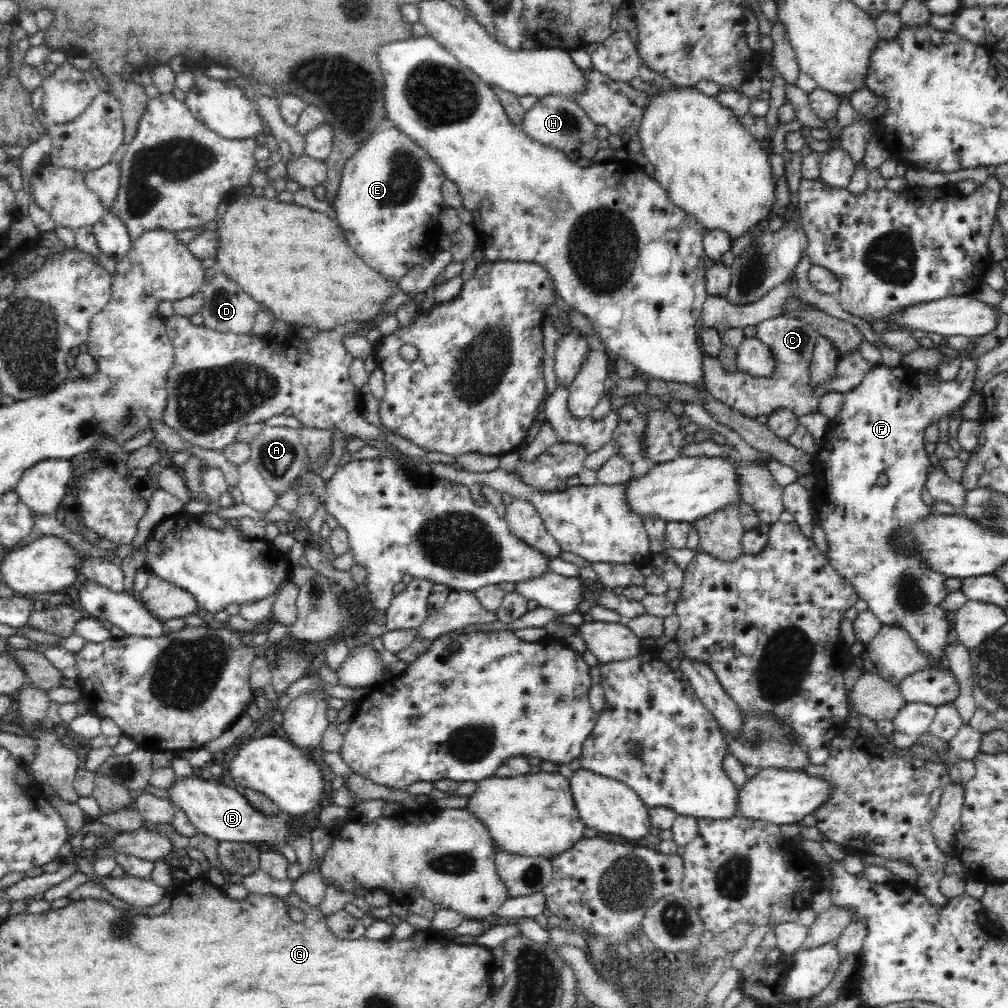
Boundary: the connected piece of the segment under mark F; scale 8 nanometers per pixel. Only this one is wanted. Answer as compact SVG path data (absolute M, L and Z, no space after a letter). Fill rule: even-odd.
M961 358L960 372L956 378L948 382L939 382L937 374L930 374L926 371L914 370L911 368L900 368L898 367L887 367L882 364L878 368L875 368L870 372L856 388L852 388L848 392L844 393L844 404L840 414L838 416L829 419L829 428L828 434L826 434L824 444L822 447L818 448L819 451L814 456L813 461L813 472L812 474L817 479L815 484L815 489L812 492L812 505L813 512L819 521L820 526L825 532L826 542L828 543L829 548L829 563L835 568L835 570L846 580L850 586L855 588L855 591L858 593L859 598L866 600L868 603L869 609L880 619L882 624L888 624L892 626L901 626L910 634L910 636L917 642L919 648L927 652L927 655L934 660L934 664L942 664L941 669L925 669L915 672L910 676L905 676L900 683L898 684L898 689L902 693L902 696L906 699L907 703L913 703L914 701L919 703L928 703L934 705L935 707L943 705L944 703L950 702L950 700L955 700L958 696L958 680L954 676L954 673L950 671L949 667L944 665L944 655L942 653L942 648L947 645L946 643L946 634L948 634L948 629L950 629L950 623L947 620L948 612L942 611L938 604L941 600L944 600L946 596L946 589L944 589L944 581L947 580L946 576L941 576L938 572L933 572L926 567L926 563L922 562L920 557L916 555L898 555L894 549L892 549L892 543L890 543L890 534L894 534L898 528L904 528L904 524L912 522L912 520L920 521L923 518L926 518L928 514L931 514L930 509L924 503L922 496L922 488L924 488L924 483L929 477L928 469L931 467L931 463L928 460L928 453L924 449L923 440L925 440L925 427L928 426L928 422L938 422L942 416L950 414L950 412L958 409L968 398L970 398L974 393L978 392L975 390L975 380L977 372L977 360L974 358ZM880 476L884 477L884 484L878 483Z

